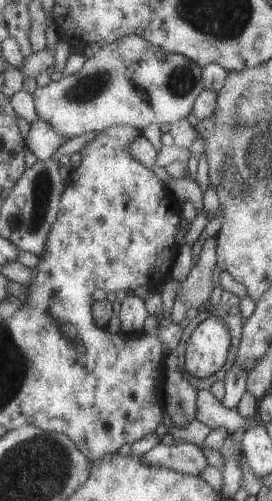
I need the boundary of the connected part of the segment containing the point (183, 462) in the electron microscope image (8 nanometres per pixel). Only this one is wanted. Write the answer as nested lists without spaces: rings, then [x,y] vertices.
[[[159,443],[140,458],[153,466],[165,466],[196,477],[201,477],[203,470],[209,466],[203,449],[192,444],[173,446]]]

